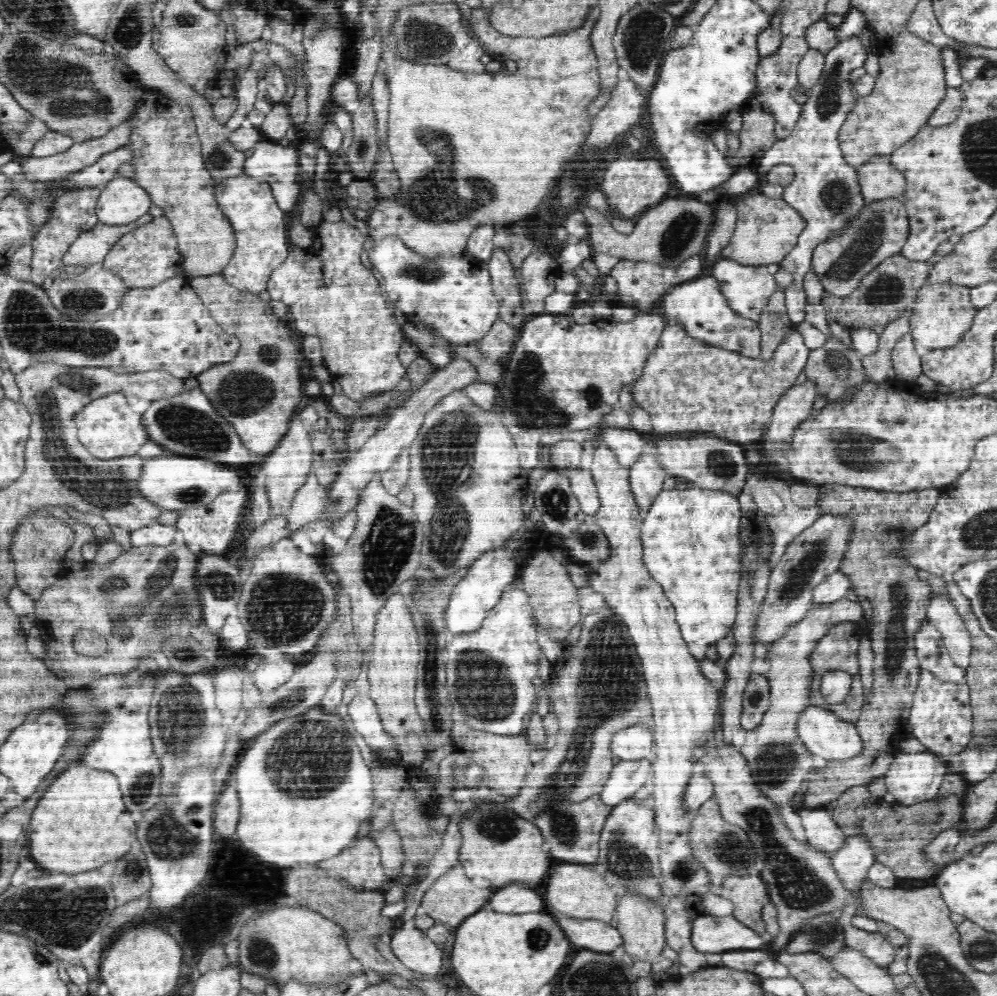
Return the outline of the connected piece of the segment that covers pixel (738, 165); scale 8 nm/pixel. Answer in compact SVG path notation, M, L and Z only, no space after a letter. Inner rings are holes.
M750 110L740 112L743 125L737 134L740 138L740 148L736 151L727 150L723 157L730 166L734 167L734 173L740 170L756 172L761 158L774 142L775 120L769 112Z

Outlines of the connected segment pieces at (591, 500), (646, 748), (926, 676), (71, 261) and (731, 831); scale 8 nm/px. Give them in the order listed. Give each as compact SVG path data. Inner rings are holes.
M566 468L564 470L566 476L570 480L570 488L579 500L579 510L586 515L587 519L591 519L599 510L599 496L597 486L595 485L591 471L588 469Z
M630 726L614 734L610 751L621 760L652 760L652 730L650 726Z
M921 670L909 725L912 737L943 762L947 763L958 757L974 735L973 709L967 683L940 682L934 673Z
M146 213L126 225L108 226L98 222L91 230L80 234L70 246L70 250L63 257L63 267L73 265L81 269L90 264L103 263L109 251L117 245L121 237L134 232L152 219L152 214Z
M706 800L699 807L697 814L691 819L690 845L692 857L702 868L706 869L709 876L709 884L720 888L726 877L744 876L750 874L750 868L756 862L754 845L750 842L747 832L733 824L728 824L720 810L717 800Z

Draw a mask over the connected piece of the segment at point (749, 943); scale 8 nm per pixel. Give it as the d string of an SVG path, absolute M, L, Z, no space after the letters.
M702 915L692 921L691 943L698 952L762 949L770 940L771 937L762 940L762 935L733 915Z

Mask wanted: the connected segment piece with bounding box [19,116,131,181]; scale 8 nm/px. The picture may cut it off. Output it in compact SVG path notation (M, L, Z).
M131 116L114 128L114 130L106 133L104 137L98 137L92 141L74 143L68 150L58 154L47 155L46 158L42 158L36 153L28 157L22 157L22 162L19 163L21 176L28 181L55 181L68 176L74 171L82 170L94 164L103 154L120 149L127 143L127 136L130 135L130 120Z

